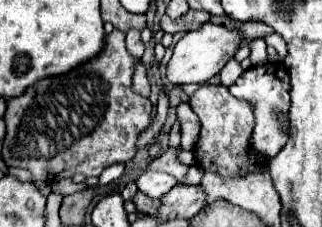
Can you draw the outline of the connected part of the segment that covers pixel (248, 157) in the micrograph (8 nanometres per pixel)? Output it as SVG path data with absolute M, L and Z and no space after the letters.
M203 84L189 98L189 104L201 120L201 136L195 144L195 154L197 154L195 158L203 170L213 170L223 176L241 176L265 168L267 160L263 160L263 156L259 154L253 154L253 150L249 148L255 116L253 116L253 106L247 100L231 96L231 92L221 84L217 86Z

